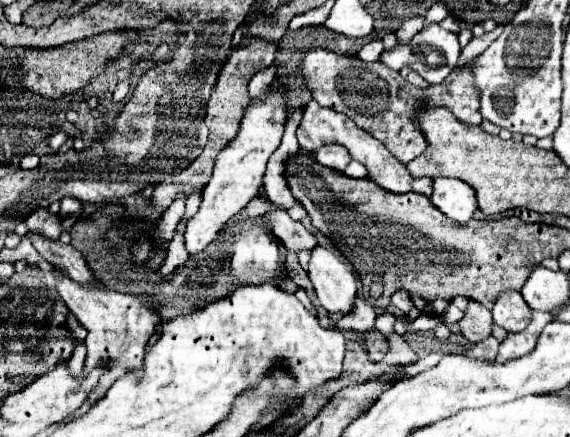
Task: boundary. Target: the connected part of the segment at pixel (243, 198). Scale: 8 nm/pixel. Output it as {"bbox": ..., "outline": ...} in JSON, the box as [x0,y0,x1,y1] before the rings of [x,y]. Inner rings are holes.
{"bbox":[184,84,288,254],"outline":[[[278,84],[270,86],[262,96],[252,98],[250,106],[244,112],[236,138],[232,138],[232,142],[228,142],[216,156],[214,174],[206,184],[200,210],[188,220],[184,230],[186,250],[190,254],[202,252],[216,238],[216,234],[228,222],[228,218],[240,212],[254,196],[258,196],[266,162],[272,156],[272,152],[280,146],[280,138],[284,134],[284,122],[288,118],[286,94],[286,86]]]}

